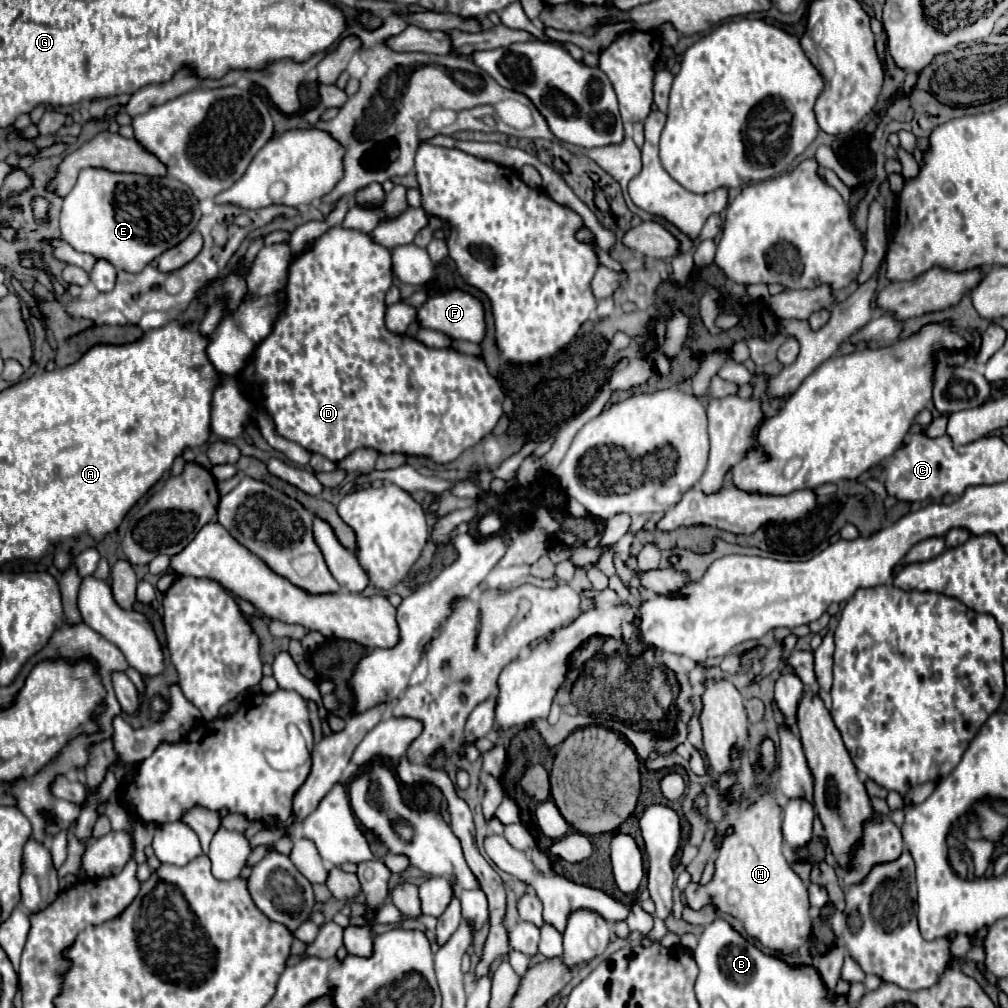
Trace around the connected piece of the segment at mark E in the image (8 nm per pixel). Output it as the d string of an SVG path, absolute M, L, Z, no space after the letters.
M100 167L82 169L76 185L64 197L62 213L60 213L60 229L64 241L68 241L76 251L90 253L94 257L108 259L116 269L128 269L130 273L138 273L144 265L152 263L160 253L178 245L184 237L188 237L200 219L198 199L192 191L176 181L174 177L146 177L134 173L114 173Z

